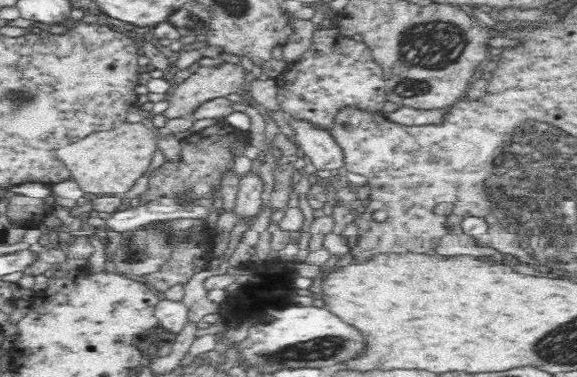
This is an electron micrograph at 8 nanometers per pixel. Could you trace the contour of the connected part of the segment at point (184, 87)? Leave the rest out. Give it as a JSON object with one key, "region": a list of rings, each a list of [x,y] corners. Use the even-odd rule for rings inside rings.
{"region":[[[233,62],[223,63],[216,67],[199,67],[182,83],[173,85],[170,96],[168,96],[168,108],[161,114],[166,120],[192,115],[192,112],[204,102],[214,101],[228,94],[234,94],[234,92],[240,93],[245,76],[244,68]]]}

